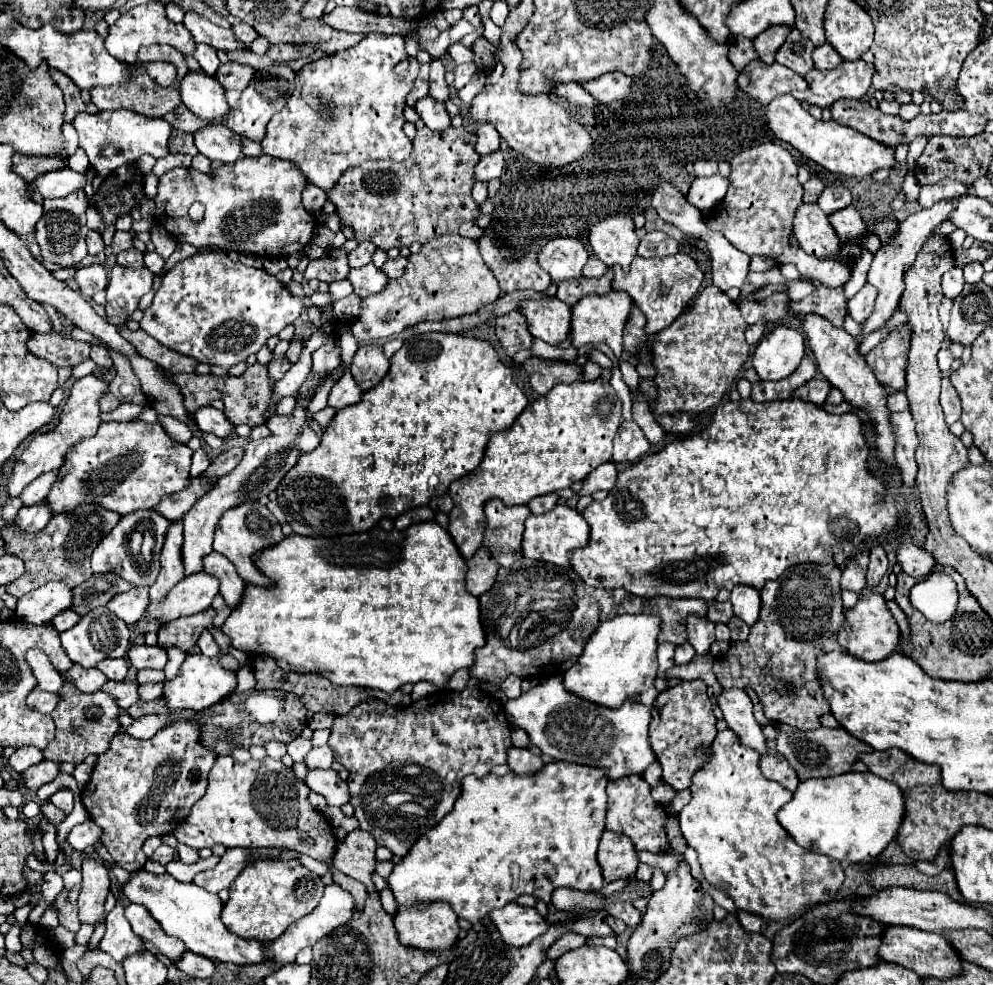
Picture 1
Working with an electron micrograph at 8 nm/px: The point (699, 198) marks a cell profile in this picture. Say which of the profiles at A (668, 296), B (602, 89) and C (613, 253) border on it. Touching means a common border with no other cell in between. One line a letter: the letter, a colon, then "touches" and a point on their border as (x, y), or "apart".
A: apart
B: apart
C: apart

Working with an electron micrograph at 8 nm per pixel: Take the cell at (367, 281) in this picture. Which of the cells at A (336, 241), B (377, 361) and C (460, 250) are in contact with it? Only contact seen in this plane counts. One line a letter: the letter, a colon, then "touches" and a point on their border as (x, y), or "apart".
A: apart
B: apart
C: touches (379, 292)

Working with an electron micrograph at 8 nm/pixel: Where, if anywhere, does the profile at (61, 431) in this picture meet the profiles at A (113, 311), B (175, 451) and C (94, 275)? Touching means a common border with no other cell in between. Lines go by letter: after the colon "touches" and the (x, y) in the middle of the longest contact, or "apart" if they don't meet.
A: apart
B: touches (80, 441)
C: apart

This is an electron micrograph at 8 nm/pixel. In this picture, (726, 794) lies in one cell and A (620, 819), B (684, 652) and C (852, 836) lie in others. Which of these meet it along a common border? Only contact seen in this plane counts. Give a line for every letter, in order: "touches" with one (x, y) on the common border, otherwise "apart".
A: touches (680, 830)
B: apart
C: touches (795, 841)

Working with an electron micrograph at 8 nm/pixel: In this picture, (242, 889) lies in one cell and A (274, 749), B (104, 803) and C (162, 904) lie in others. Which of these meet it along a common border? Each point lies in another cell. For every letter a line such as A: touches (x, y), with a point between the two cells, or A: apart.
A: apart
B: apart
C: touches (236, 933)

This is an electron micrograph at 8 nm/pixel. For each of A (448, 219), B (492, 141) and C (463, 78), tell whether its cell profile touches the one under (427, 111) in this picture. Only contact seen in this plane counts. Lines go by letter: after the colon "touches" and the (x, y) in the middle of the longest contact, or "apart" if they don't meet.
A: touches (437, 131)
B: apart
C: apart

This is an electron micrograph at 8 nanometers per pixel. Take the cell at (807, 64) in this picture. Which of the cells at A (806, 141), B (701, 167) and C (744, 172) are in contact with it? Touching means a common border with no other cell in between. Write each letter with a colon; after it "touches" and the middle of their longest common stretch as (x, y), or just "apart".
A: apart
B: apart
C: apart

